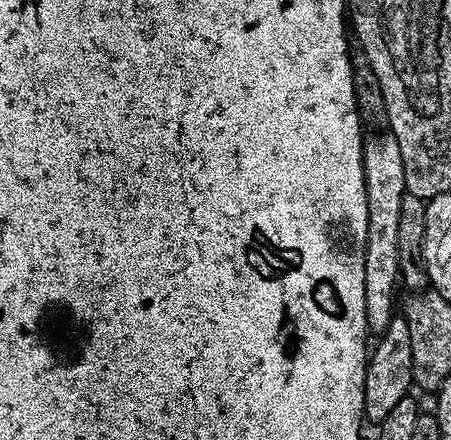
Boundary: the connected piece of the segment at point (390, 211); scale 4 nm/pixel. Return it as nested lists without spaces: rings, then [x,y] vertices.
[[[381,131],[378,137],[366,136],[363,141],[363,171],[365,172],[365,186],[367,187],[367,247],[365,248],[365,258],[363,259],[363,303],[365,304],[365,327],[370,334],[380,335],[387,331],[391,319],[395,316],[393,300],[397,297],[399,290],[399,278],[401,268],[399,267],[399,211],[403,209],[403,199],[405,198],[405,176],[403,175],[403,154],[399,151],[399,143],[395,135],[388,131]]]

